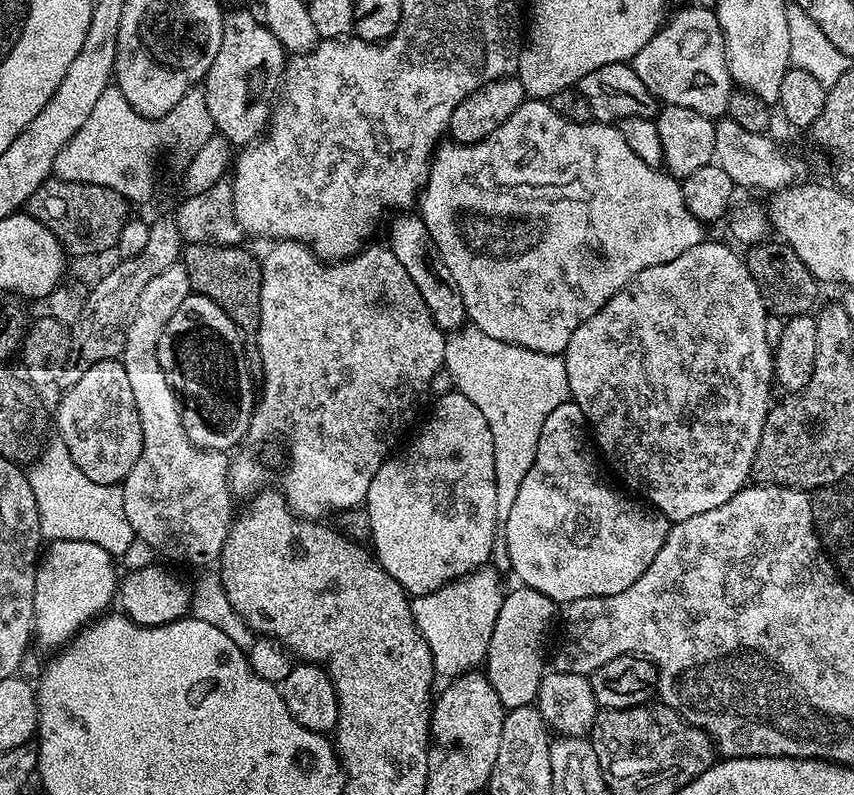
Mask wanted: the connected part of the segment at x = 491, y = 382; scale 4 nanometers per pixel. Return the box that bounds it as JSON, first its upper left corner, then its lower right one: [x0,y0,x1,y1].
[443,326,569,522]

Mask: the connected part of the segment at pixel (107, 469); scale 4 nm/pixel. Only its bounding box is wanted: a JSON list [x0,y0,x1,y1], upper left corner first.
[54,359,142,485]

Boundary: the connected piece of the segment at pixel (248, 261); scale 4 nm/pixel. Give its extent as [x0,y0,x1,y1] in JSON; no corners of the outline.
[182,244,261,337]

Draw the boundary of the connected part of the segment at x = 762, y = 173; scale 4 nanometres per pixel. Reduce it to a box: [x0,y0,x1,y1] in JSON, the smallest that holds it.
[714,116,807,192]

